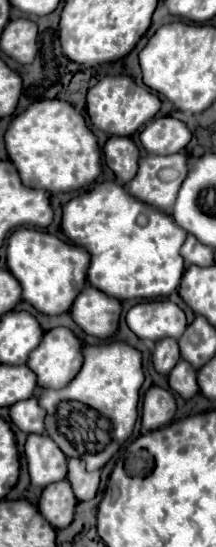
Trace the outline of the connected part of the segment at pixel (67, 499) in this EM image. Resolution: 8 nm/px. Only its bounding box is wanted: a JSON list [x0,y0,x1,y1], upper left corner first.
[38,481,76,529]

